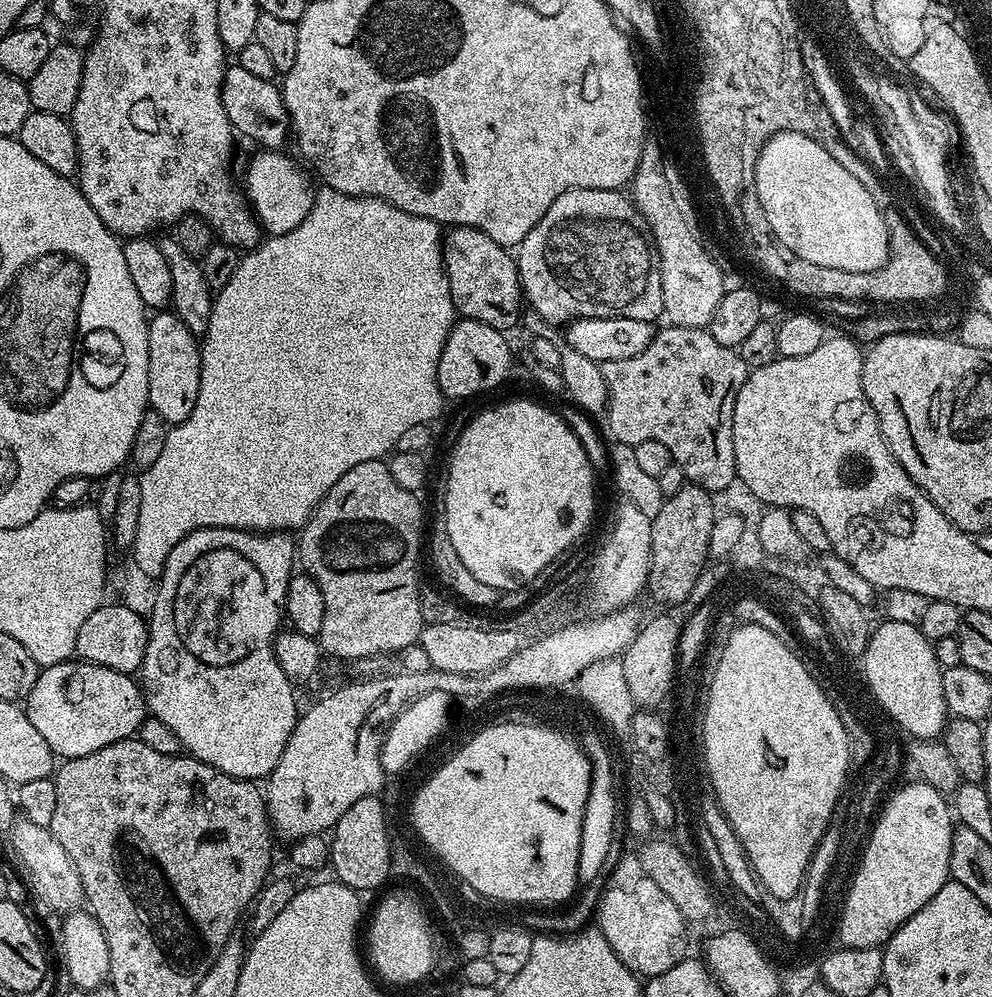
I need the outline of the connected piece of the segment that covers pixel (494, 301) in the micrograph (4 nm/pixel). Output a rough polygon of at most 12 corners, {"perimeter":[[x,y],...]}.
{"perimeter":[[452,226],[450,298],[465,320],[508,334],[526,309],[515,255]]}

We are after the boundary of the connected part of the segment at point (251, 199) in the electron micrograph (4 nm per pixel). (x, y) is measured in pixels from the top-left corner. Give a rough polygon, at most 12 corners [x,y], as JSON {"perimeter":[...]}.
{"perimeter":[[260,150],[242,191],[281,236],[310,214],[314,188],[283,151]]}

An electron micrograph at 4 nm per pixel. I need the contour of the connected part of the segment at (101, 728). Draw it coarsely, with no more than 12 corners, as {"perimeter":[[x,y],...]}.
{"perimeter":[[76,658],[28,695],[64,760],[135,737],[146,718],[129,673]]}

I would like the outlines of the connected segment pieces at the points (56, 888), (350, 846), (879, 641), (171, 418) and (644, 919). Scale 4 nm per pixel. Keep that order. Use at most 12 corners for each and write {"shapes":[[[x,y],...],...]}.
{"shapes":[[[20,818],[10,839],[53,913],[85,903],[82,878],[51,828]],[[379,795],[330,832],[335,879],[357,890],[389,879],[393,841]],[[873,627],[866,678],[904,734],[935,740],[950,713],[933,641]],[[171,310],[148,322],[148,403],[169,426],[198,402],[201,341]],[[652,879],[604,890],[596,922],[636,975],[685,957],[688,926]]]}

